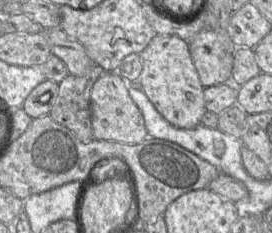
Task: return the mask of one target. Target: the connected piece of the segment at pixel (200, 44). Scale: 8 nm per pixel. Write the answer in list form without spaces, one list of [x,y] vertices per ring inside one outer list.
[[[203,29],[189,43],[189,50],[204,88],[231,82],[234,52],[226,50],[217,33]]]

